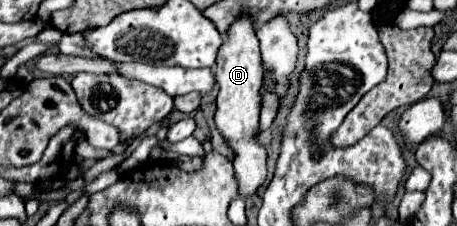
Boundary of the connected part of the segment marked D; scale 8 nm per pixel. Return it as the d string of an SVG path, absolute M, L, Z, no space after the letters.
M241 16L229 28L229 36L221 44L221 52L217 56L217 112L215 124L221 132L223 140L233 148L235 160L235 180L239 186L241 198L251 198L257 188L265 182L267 176L267 152L259 144L259 110L261 110L261 86L263 86L263 68L261 68L261 52L259 40L255 36L253 24L247 16Z

